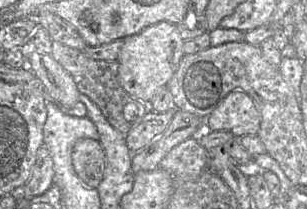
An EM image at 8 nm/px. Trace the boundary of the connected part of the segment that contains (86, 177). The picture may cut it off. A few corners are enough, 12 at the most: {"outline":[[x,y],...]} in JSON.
{"outline":[[81,138],[72,164],[81,181],[97,188],[106,168],[98,140]]}

